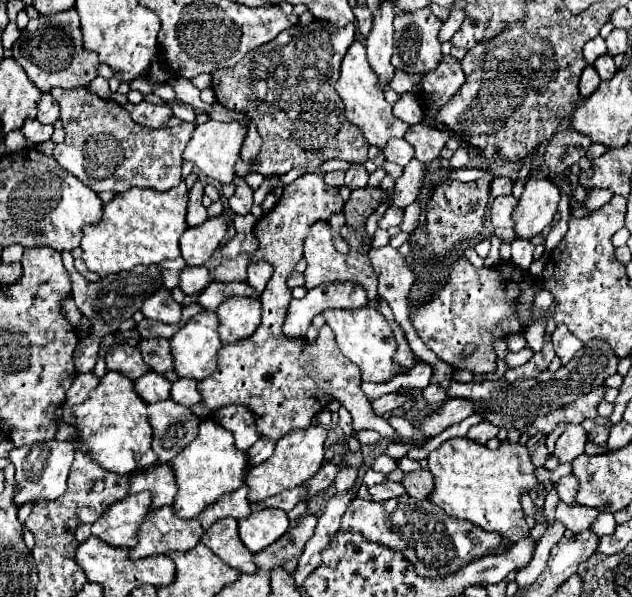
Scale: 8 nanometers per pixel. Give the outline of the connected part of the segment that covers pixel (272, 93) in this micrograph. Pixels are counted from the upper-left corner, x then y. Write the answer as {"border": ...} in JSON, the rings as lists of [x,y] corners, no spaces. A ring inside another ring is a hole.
{"border":[[[314,21],[302,27],[300,39],[296,41],[298,59],[288,69],[288,79],[274,79],[274,65],[268,53],[274,51],[274,41],[266,43],[258,49],[262,61],[266,65],[258,65],[254,55],[250,55],[232,67],[232,69],[216,69],[212,73],[212,89],[220,105],[248,113],[248,117],[256,123],[258,133],[262,137],[262,147],[258,153],[260,163],[252,167],[262,175],[282,175],[294,167],[304,167],[308,171],[318,171],[324,161],[344,159],[354,163],[368,161],[368,143],[360,129],[356,129],[344,117],[344,103],[340,101],[334,85],[340,75],[340,63],[348,47],[355,41],[356,25],[354,22],[346,27],[336,29],[326,21]],[[302,113],[312,113],[312,117],[300,117]]]}

